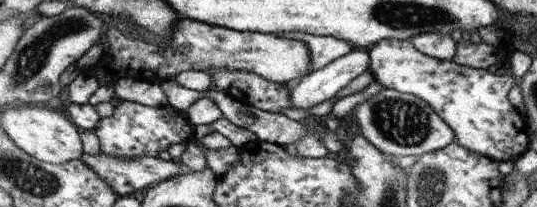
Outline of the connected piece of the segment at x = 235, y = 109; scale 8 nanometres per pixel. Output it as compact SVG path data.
M214 88L206 91L205 95L221 109L222 117L239 127L253 131L261 141L285 147L290 143L299 143L307 135L301 121L290 119L284 114L257 109L253 105L233 100Z

